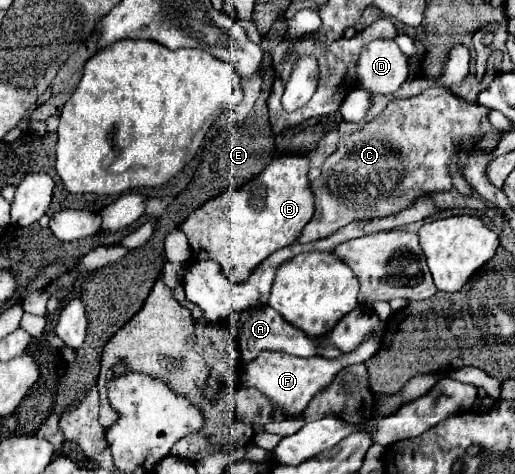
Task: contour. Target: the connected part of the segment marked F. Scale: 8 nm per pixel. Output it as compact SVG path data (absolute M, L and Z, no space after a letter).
M372 330L370 336L354 352L344 353L344 356L338 358L338 360L328 360L328 358L322 358L322 356L298 358L298 356L292 356L292 354L286 354L286 352L266 352L266 350L262 350L254 360L250 360L244 366L242 386L256 388L268 400L272 400L278 408L282 408L282 412L288 418L296 418L296 416L300 416L304 412L304 408L314 398L314 394L320 392L322 388L326 388L344 366L364 363L374 356L380 349L380 338L380 334L376 330Z

